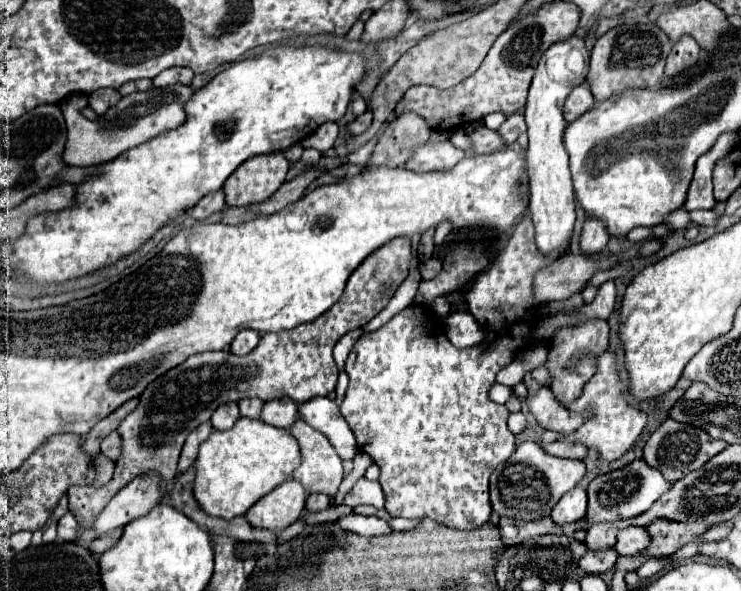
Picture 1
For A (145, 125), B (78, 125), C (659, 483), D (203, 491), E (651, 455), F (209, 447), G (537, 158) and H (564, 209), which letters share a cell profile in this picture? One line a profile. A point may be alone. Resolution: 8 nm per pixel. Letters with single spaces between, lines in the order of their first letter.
A B
C
D F
E
G H

